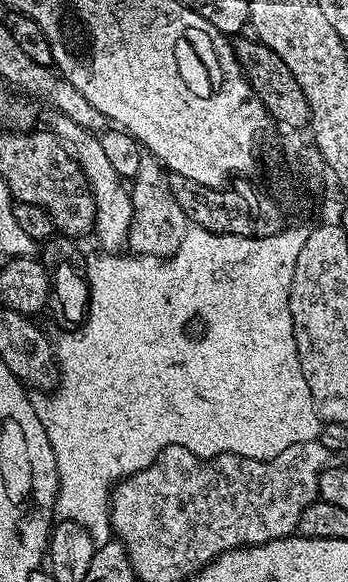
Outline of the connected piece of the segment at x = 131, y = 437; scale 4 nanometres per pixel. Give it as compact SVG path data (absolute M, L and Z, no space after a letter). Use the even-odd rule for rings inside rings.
M191 227L179 249L171 257L154 257L153 255L114 255L102 251L96 257L88 256L87 285L91 288L91 301L87 304L87 317L82 325L63 333L54 342L55 359L59 366L59 383L48 395L43 391L31 393L31 402L37 411L37 419L41 419L41 427L45 427L45 435L49 435L49 443L53 447L53 459L57 459L57 475L59 490L55 500L55 515L59 521L73 521L81 526L96 546L113 540L111 527L111 490L126 477L149 467L153 459L165 447L180 445L198 457L220 457L222 453L236 453L245 459L261 459L272 461L285 447L293 447L297 443L314 441L319 436L321 422L315 410L313 395L309 395L309 383L305 383L305 375L301 371L299 352L293 331L293 319L289 311L289 291L293 283L293 267L297 267L297 255L301 255L301 247L305 247L303 233L289 233L283 230L277 235L268 237L238 237L228 233L214 233L208 229ZM197 319L201 323L201 335L189 337L189 323Z

